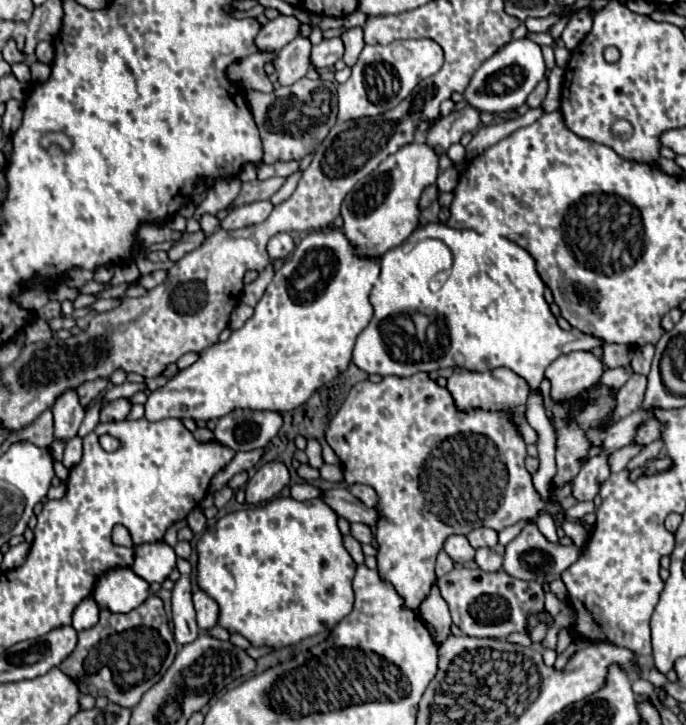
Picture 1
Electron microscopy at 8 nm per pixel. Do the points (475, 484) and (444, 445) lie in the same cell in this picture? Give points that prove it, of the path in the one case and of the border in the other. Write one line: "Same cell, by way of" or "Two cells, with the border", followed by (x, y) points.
Same cell, by way of (460, 465)

